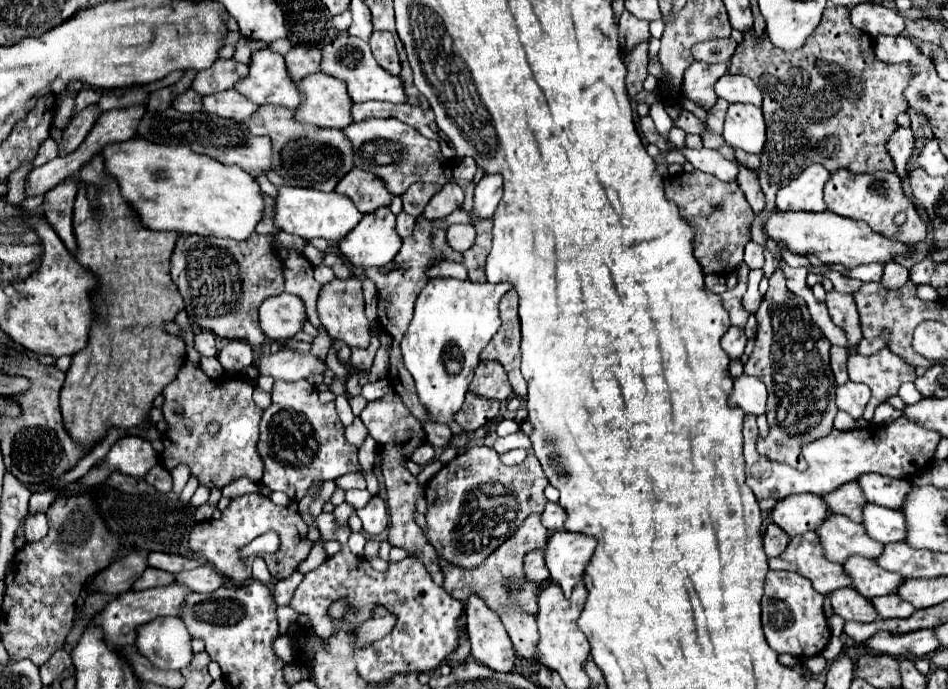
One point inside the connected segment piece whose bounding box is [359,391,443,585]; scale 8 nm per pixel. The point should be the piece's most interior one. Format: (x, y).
(398, 433)

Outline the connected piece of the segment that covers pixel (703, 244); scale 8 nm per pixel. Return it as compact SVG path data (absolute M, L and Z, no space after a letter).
M693 171L667 177L665 195L679 207L681 215L695 229L695 257L701 263L703 273L733 273L743 261L743 249L751 241L751 223L755 219L739 185L723 183L709 173Z

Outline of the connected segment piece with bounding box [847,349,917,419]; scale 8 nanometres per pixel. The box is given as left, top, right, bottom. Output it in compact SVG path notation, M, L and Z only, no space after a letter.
M881 349L875 355L851 355L847 360L849 379L855 383L865 383L871 389L871 401L863 411L863 419L873 419L873 409L885 403L889 397L897 395L905 381L915 381L915 369L889 349Z

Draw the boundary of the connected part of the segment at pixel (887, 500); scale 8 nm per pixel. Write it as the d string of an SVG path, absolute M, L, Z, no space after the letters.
M869 473L861 477L859 485L863 487L863 493L869 503L883 505L889 509L901 509L907 501L907 495L913 489L911 481L907 479L893 479L877 473Z

